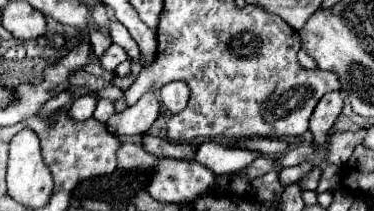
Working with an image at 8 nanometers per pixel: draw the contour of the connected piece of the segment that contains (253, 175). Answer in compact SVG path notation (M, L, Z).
M257 157L253 165L249 167L249 179L257 179L261 175L267 175L269 171L281 171L281 165L271 157Z

